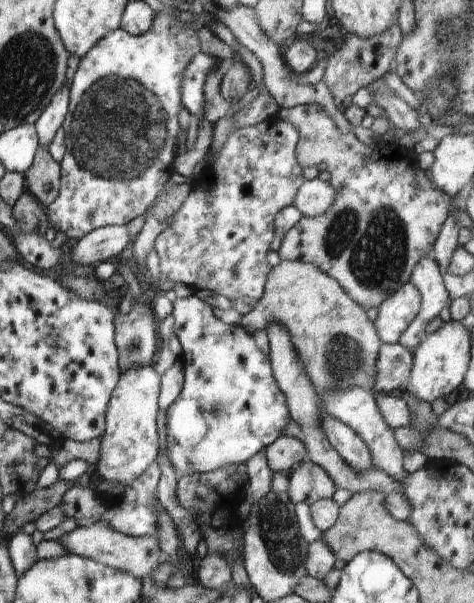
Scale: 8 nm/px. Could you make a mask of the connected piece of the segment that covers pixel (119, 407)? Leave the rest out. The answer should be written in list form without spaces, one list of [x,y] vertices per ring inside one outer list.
[[[140,364],[125,372],[114,388],[105,413],[105,430],[101,437],[98,471],[106,481],[130,483],[158,457],[159,437],[157,413],[159,410],[159,381],[161,376],[152,364]]]

